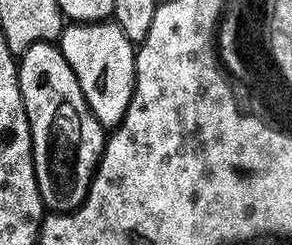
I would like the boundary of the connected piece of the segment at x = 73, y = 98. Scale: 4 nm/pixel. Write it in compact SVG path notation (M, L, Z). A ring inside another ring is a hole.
M39 41L23 50L18 57L18 83L24 110L28 116L28 126L32 136L32 162L38 179L38 191L44 200L45 210L53 214L71 213L86 199L92 175L100 161L100 152L104 149L106 133L94 119L86 99L82 95L82 87L76 85L76 76L66 63L59 44L51 41Z

